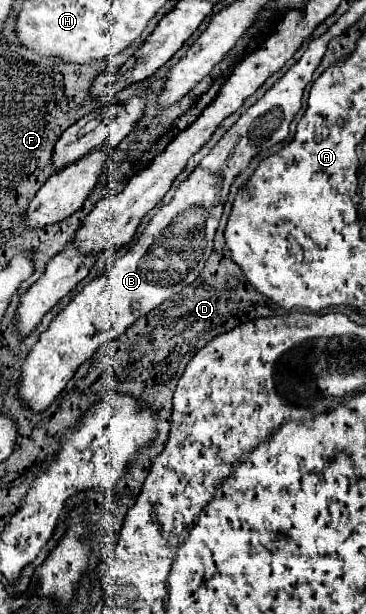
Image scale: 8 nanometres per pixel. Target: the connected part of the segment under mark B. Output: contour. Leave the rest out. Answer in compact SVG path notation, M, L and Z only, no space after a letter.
M322 36L314 38L302 58L272 88L268 88L268 92L222 136L212 152L202 158L194 172L178 186L170 204L164 204L152 216L138 242L130 246L130 250L118 258L112 268L88 282L82 292L78 292L70 304L58 312L48 330L40 334L40 340L34 344L22 366L20 380L20 396L32 410L40 412L48 408L74 376L76 368L86 362L98 346L124 334L140 316L148 314L200 276L212 252L214 234L232 180L244 172L252 156L286 140L288 126L302 106L304 88L312 80L324 52L326 46L322 46Z

